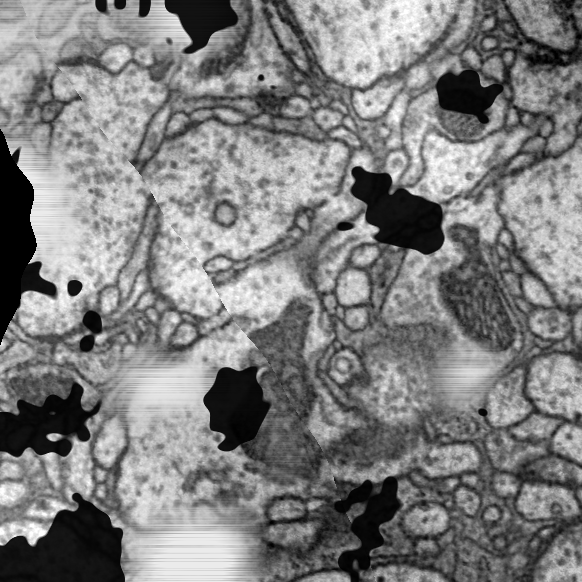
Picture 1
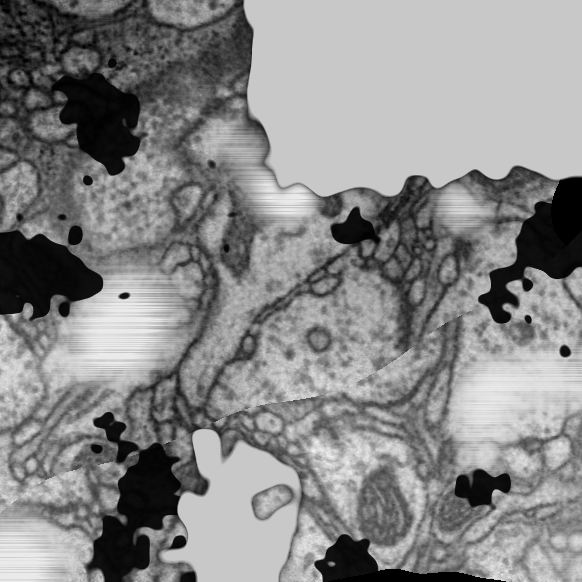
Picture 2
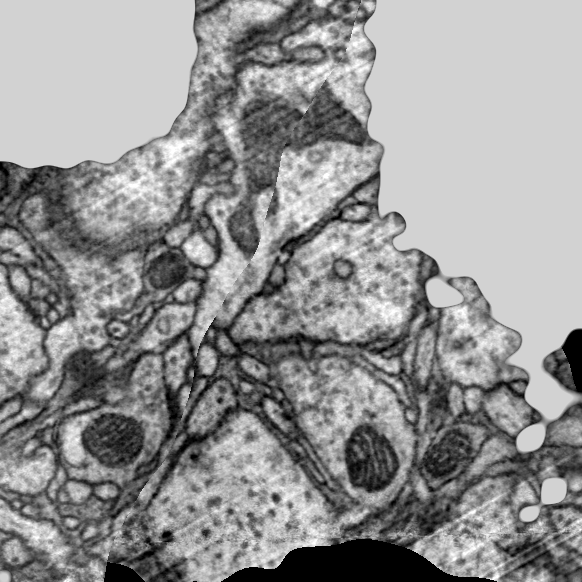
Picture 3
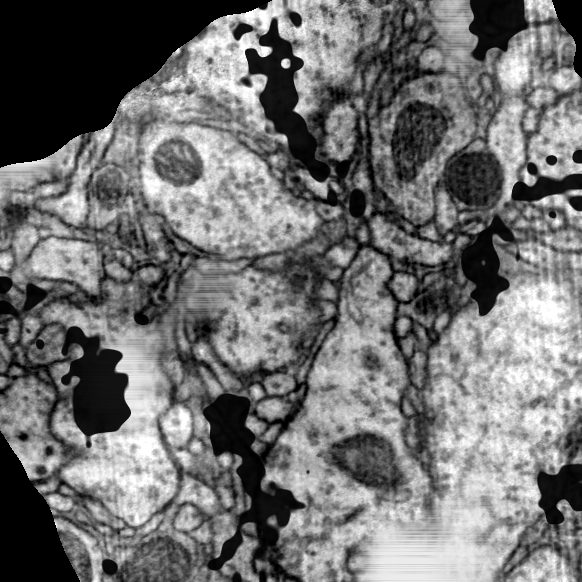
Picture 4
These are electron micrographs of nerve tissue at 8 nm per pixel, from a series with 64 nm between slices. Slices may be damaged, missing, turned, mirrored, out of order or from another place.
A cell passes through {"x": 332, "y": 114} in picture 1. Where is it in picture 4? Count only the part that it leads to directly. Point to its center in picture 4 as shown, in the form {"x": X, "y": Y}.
{"x": 331, "y": 211}

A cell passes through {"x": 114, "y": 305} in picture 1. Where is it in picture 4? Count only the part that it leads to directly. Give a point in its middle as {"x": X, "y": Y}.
{"x": 175, "y": 425}

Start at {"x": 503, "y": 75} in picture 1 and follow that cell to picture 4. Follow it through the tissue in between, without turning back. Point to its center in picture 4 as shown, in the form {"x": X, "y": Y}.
{"x": 431, "y": 59}

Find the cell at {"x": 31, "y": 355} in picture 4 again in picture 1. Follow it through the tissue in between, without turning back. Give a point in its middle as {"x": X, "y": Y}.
{"x": 39, "y": 137}

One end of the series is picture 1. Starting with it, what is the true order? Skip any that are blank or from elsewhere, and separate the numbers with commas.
1, 2, 3, 4

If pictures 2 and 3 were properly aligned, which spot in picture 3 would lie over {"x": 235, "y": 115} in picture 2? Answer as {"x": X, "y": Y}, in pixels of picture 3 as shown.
{"x": 241, "y": 84}

